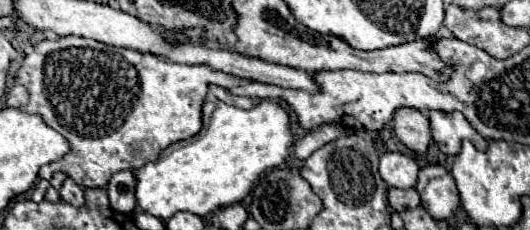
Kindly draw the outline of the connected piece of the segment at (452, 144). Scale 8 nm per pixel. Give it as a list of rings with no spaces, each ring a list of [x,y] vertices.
[[[429,111],[429,123],[431,123],[433,141],[441,153],[457,155],[461,151],[463,139],[469,139],[471,143],[479,143],[477,149],[487,151],[489,141],[483,139],[459,111],[455,111],[455,113]]]

